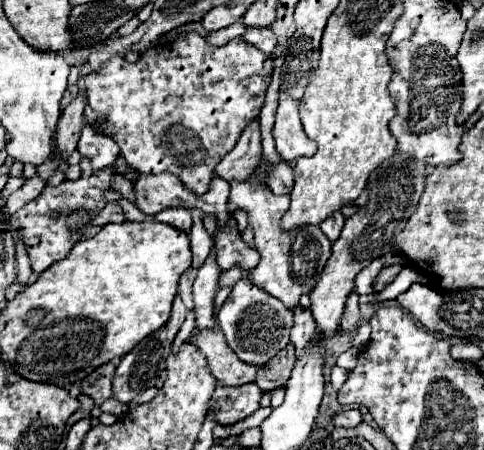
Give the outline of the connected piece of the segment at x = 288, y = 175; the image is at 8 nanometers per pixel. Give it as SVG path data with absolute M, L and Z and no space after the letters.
M279 162L277 166L273 166L273 170L269 172L269 180L267 186L273 194L289 194L293 188L293 170L287 162Z

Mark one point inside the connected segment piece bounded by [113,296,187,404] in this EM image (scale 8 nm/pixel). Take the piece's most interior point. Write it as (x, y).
(139, 370)

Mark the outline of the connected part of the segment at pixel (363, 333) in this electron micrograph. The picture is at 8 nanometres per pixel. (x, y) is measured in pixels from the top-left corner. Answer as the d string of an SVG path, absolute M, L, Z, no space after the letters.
M363 322L359 328L357 328L357 332L355 332L355 336L351 338L351 346L355 346L355 348L361 348L367 340L369 340L369 334L371 334L371 326L367 324L367 322Z

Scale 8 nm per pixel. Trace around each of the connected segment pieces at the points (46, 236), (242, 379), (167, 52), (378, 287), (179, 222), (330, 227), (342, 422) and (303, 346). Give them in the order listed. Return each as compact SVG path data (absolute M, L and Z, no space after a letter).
M81 158L81 178L79 180L63 180L59 186L45 186L45 190L35 200L31 200L21 210L17 210L15 214L9 216L9 228L13 232L17 232L17 238L23 240L33 272L41 274L49 266L53 266L55 262L63 260L69 254L73 244L79 242L81 234L71 232L71 228L67 226L67 216L75 210L87 210L89 216L99 214L103 210L103 206L107 204L105 192L111 190L111 182L113 182L115 174L117 174L117 170L113 164L109 164L101 170L95 170L91 166L89 158Z
M219 328L197 330L187 342L207 358L207 370L217 378L217 382L227 386L243 386L255 382L259 368L241 362L227 346L227 340Z
M187 32L175 38L171 46L153 46L153 50L141 54L135 64L127 64L123 58L111 58L101 74L89 74L85 78L85 90L89 106L105 118L101 132L119 144L121 156L133 170L141 174L171 172L179 176L183 186L193 194L205 194L211 174L221 162L221 154L231 152L241 132L253 120L259 120L271 74L273 58L243 38L235 38L227 46L217 48L197 32Z
M389 266L389 268L385 268L385 270L381 270L381 274L375 278L375 282L373 282L373 290L375 292L381 292L387 284L391 284L393 280L395 280L395 276L399 274L399 270L401 270L401 266Z
M169 208L169 210L163 210L161 214L155 214L155 220L157 222L165 222L181 232L191 232L191 226L193 226L193 220L191 220L191 212L187 208Z
M335 210L335 212L333 212L329 218L325 218L319 226L321 226L321 230L325 232L325 236L327 236L331 242L335 242L335 240L339 238L339 234L341 234L343 224L345 224L345 216L341 214L341 210Z
M343 410L333 418L335 426L343 426L343 428L355 428L363 422L363 416L359 410Z
M301 304L297 308L293 308L293 314L295 314L295 326L291 330L291 342L295 344L297 358L299 358L307 348L311 348L311 340L317 332L317 324L315 324L311 312L307 308L303 308Z

